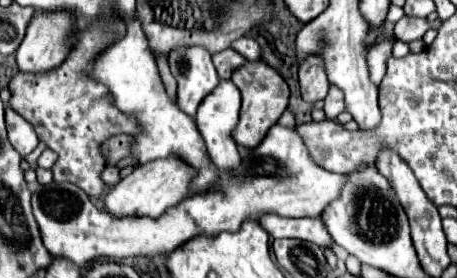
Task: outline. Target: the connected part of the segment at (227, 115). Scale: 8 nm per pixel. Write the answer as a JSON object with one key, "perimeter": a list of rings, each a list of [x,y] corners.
{"perimeter":[[[221,80],[219,88],[215,88],[213,92],[207,94],[207,98],[203,100],[203,104],[199,104],[195,122],[197,128],[205,140],[207,146],[207,154],[211,156],[211,162],[219,168],[219,170],[233,170],[239,166],[241,158],[237,152],[237,144],[231,136],[233,128],[237,126],[237,118],[239,118],[239,106],[241,106],[241,94],[237,90],[237,86],[231,80]]]}

